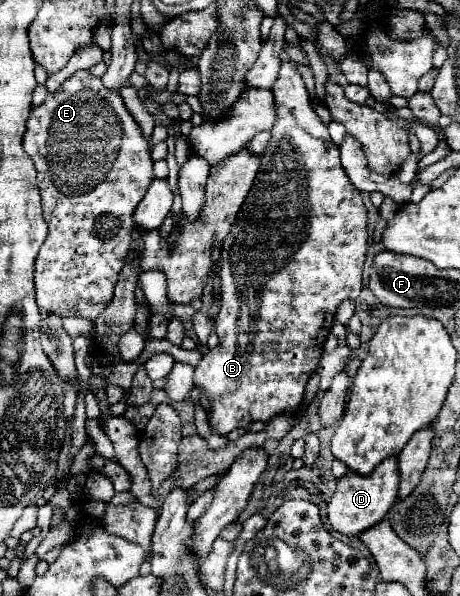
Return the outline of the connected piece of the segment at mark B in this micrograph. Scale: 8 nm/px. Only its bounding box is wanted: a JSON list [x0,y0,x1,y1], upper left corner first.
[195,61,369,435]

